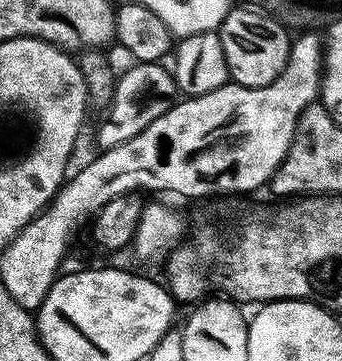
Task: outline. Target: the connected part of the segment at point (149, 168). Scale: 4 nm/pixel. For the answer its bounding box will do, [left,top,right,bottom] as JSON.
[58,33,324,212]

